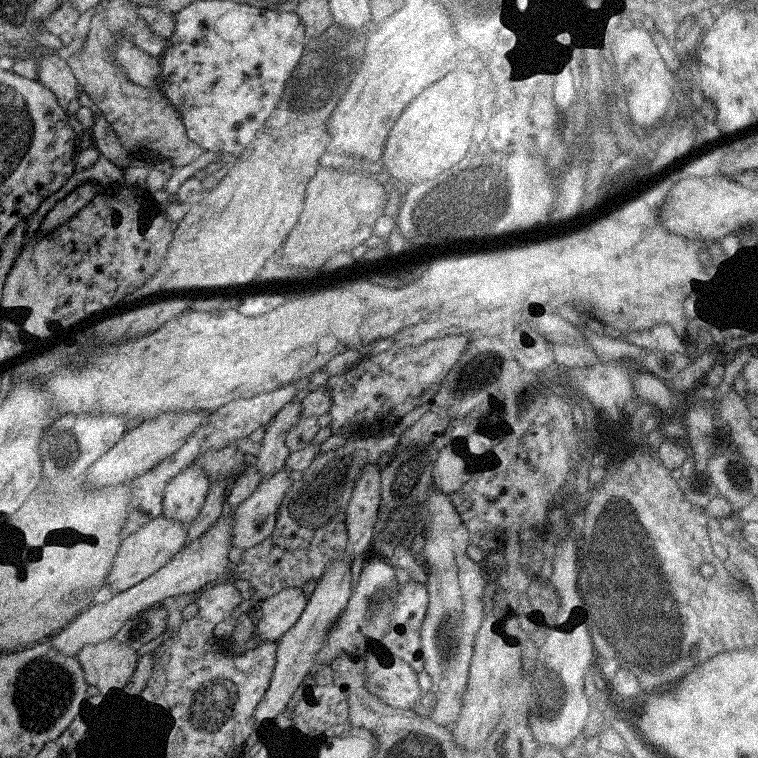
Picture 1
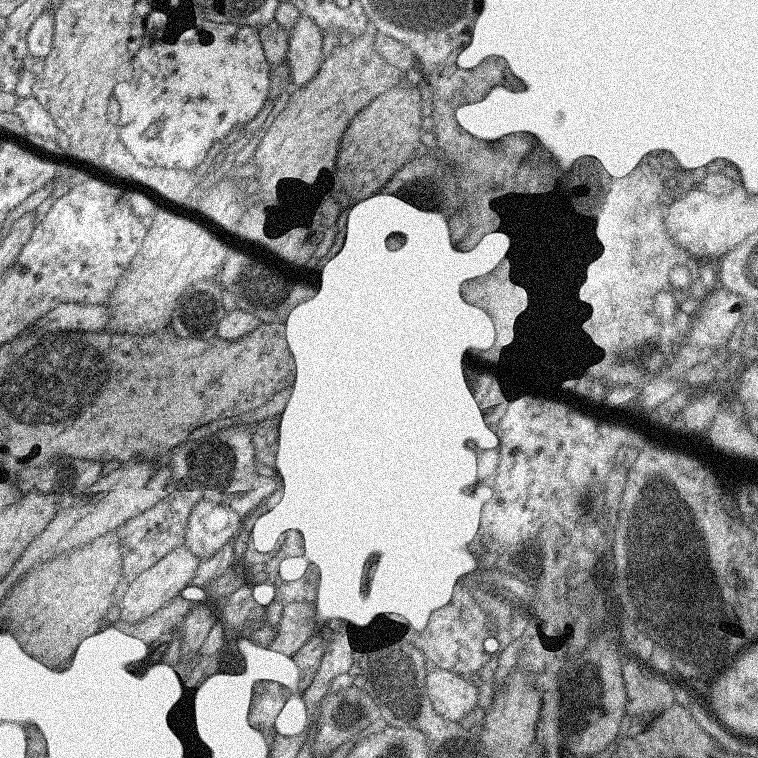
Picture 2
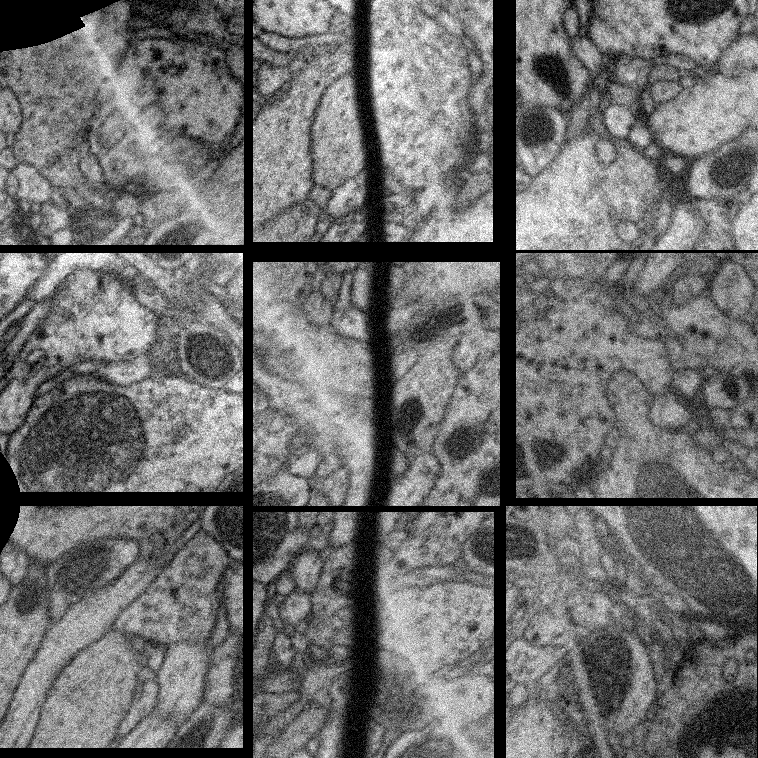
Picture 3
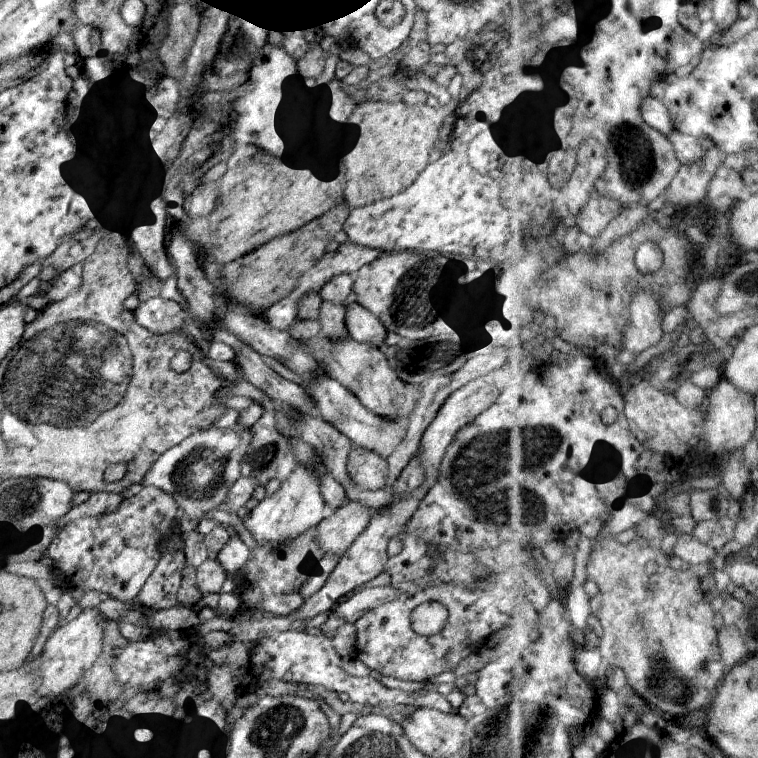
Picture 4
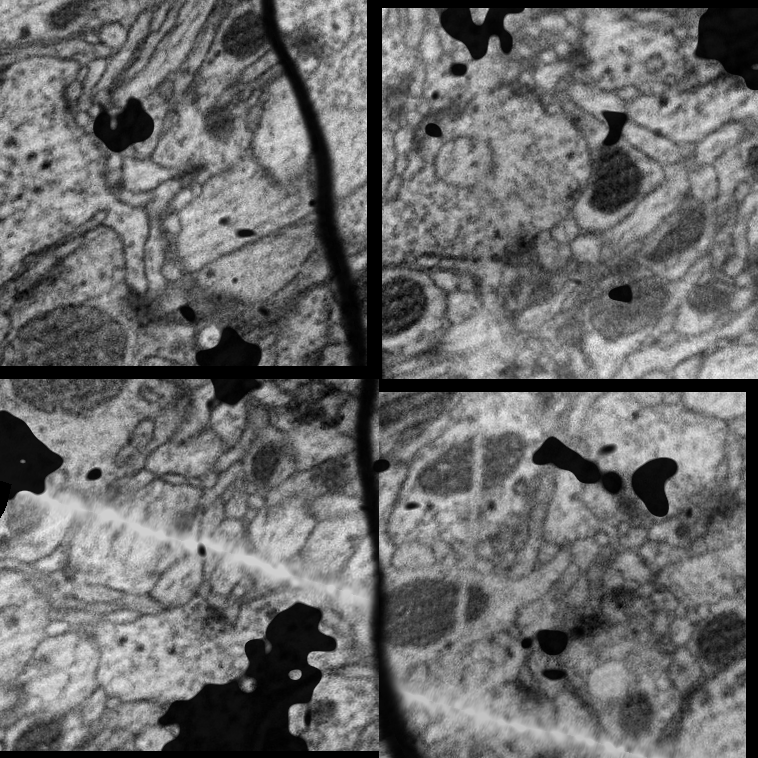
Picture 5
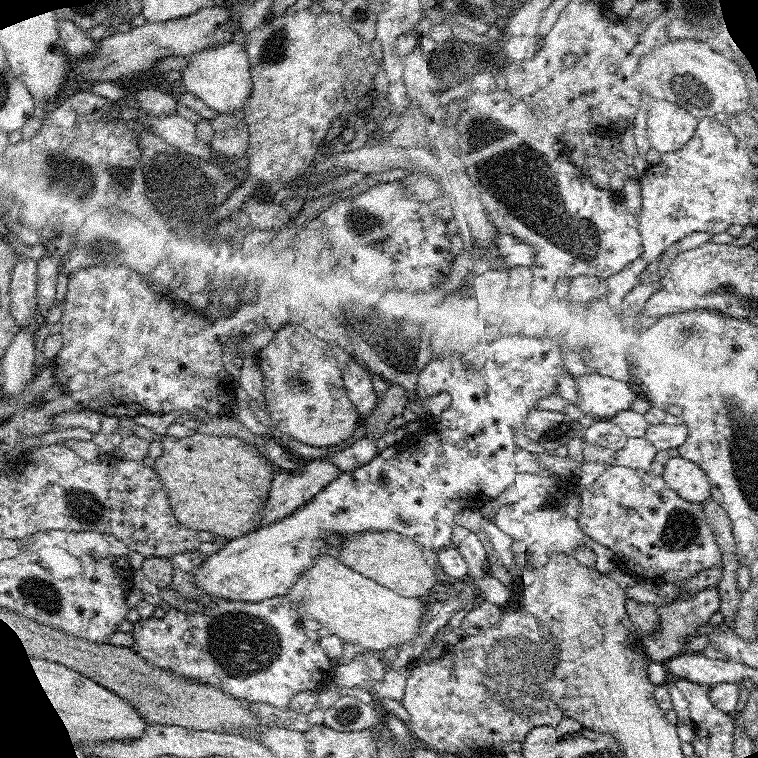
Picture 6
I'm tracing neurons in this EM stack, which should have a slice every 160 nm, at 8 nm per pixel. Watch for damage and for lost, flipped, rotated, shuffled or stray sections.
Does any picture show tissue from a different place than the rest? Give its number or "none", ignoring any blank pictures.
none

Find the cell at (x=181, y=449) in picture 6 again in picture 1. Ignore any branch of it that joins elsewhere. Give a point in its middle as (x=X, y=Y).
(x=434, y=134)

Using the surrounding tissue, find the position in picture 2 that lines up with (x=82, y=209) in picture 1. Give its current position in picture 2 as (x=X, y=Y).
(x=59, y=199)

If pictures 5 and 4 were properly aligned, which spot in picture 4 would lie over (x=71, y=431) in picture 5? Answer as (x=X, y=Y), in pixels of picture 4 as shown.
(x=66, y=443)

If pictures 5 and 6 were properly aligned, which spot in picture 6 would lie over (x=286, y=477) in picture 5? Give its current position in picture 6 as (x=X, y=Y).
(x=532, y=414)

